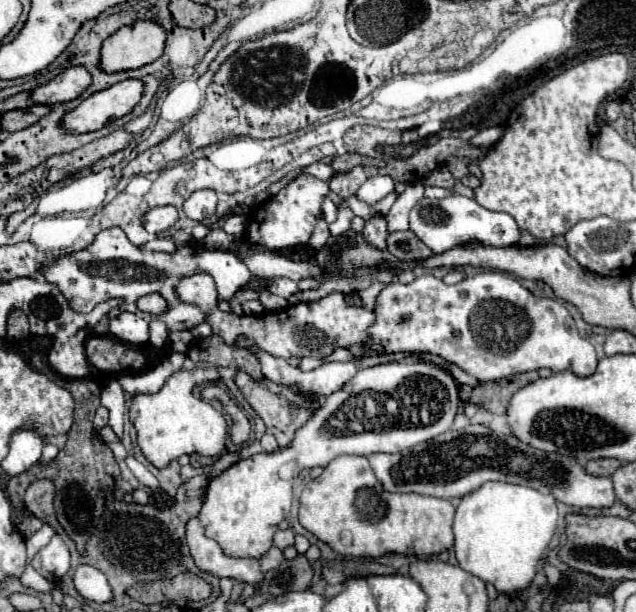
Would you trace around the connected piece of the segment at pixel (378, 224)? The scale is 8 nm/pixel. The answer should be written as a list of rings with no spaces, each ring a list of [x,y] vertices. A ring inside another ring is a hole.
[[[376,215],[376,217],[370,217],[366,221],[366,227],[362,231],[366,243],[370,247],[376,247],[376,249],[386,249],[386,237],[388,237],[388,229],[386,229],[386,217],[382,215]]]

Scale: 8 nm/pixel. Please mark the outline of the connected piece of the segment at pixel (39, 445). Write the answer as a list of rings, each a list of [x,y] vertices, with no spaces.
[[[22,429],[22,431],[14,433],[14,437],[10,441],[10,451],[8,451],[6,459],[2,461],[2,469],[10,477],[22,475],[32,465],[38,463],[42,449],[44,449],[42,435],[34,429]]]

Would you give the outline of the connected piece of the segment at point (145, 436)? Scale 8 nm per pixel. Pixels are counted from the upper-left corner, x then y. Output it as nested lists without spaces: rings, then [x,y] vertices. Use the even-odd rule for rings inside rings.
[[[216,369],[176,371],[158,393],[136,395],[132,399],[130,419],[138,431],[138,445],[152,465],[166,467],[180,455],[208,455],[210,445],[206,445],[206,437],[210,437],[210,425],[214,425],[214,407],[194,391],[202,383],[216,381],[218,377]]]

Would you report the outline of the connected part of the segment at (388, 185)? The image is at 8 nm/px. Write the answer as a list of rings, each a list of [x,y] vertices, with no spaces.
[[[378,175],[378,177],[370,177],[366,183],[362,183],[356,195],[362,201],[366,201],[368,205],[374,205],[376,201],[380,201],[382,197],[386,197],[392,191],[394,191],[394,181],[386,175]]]

